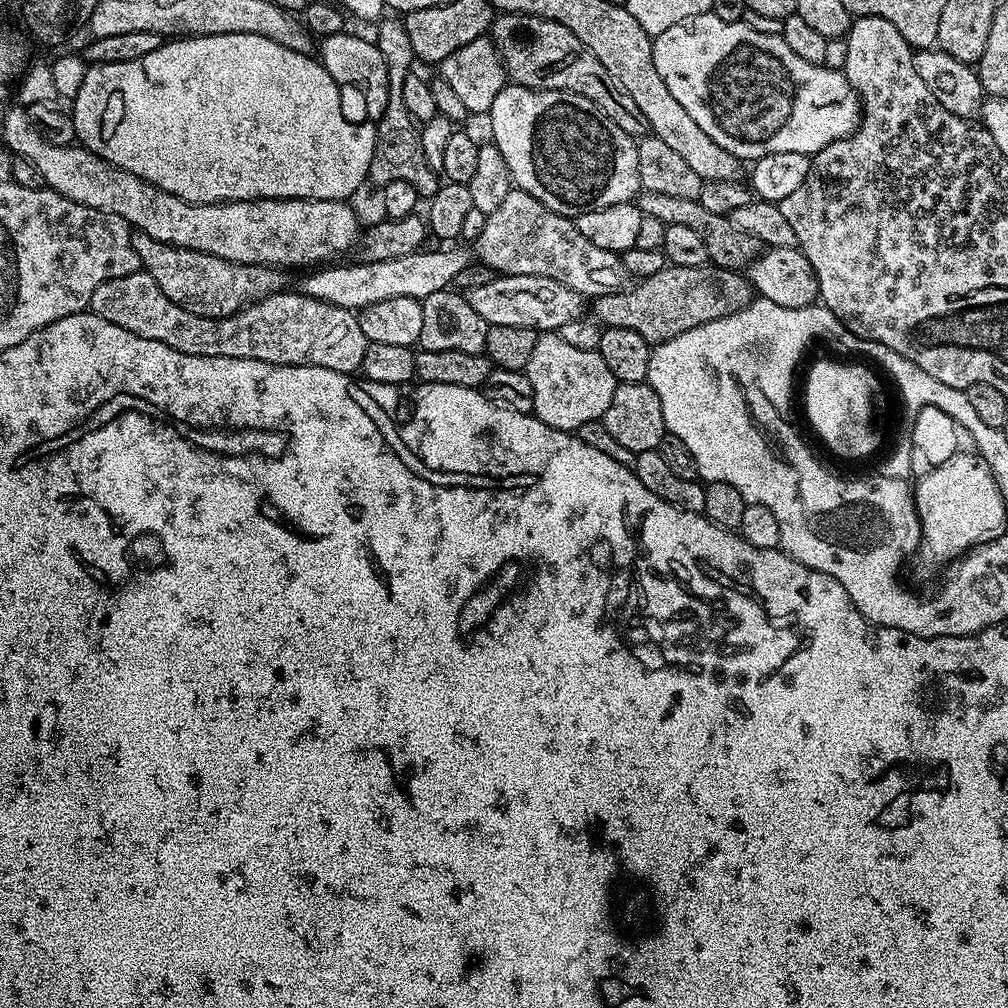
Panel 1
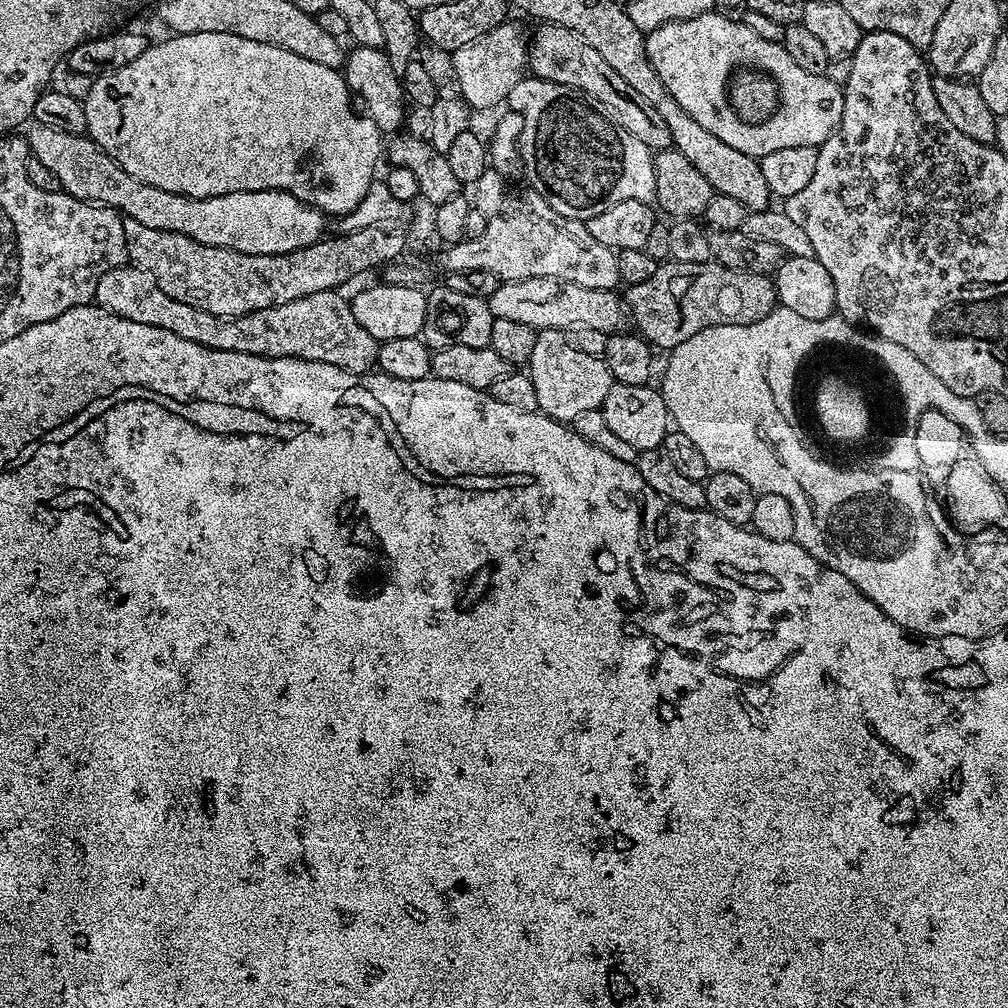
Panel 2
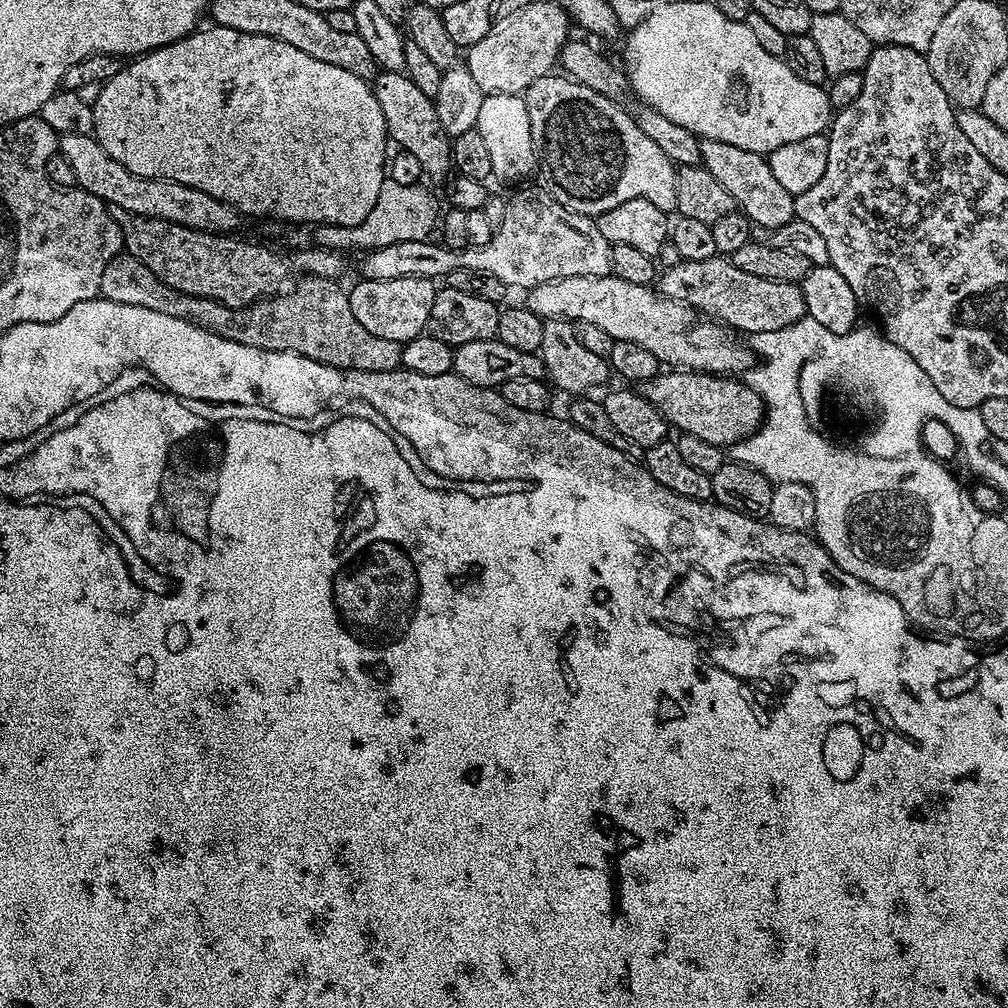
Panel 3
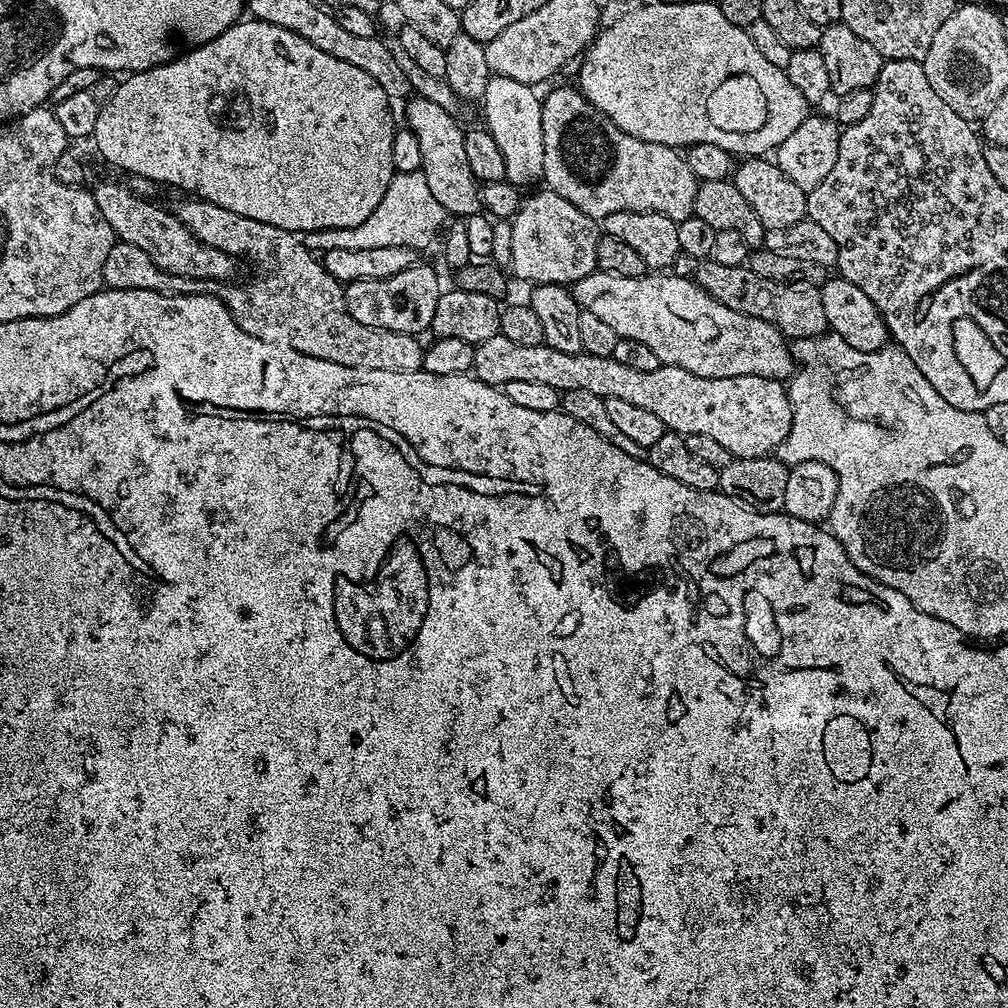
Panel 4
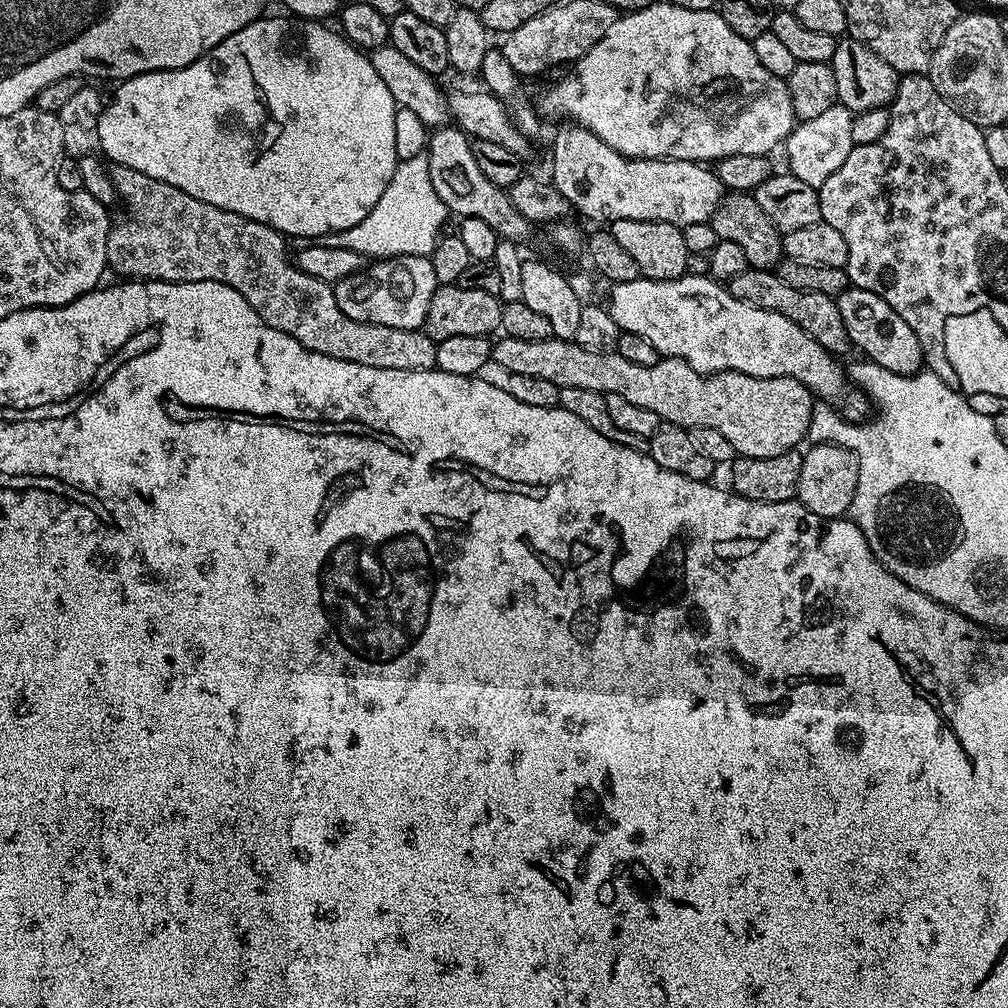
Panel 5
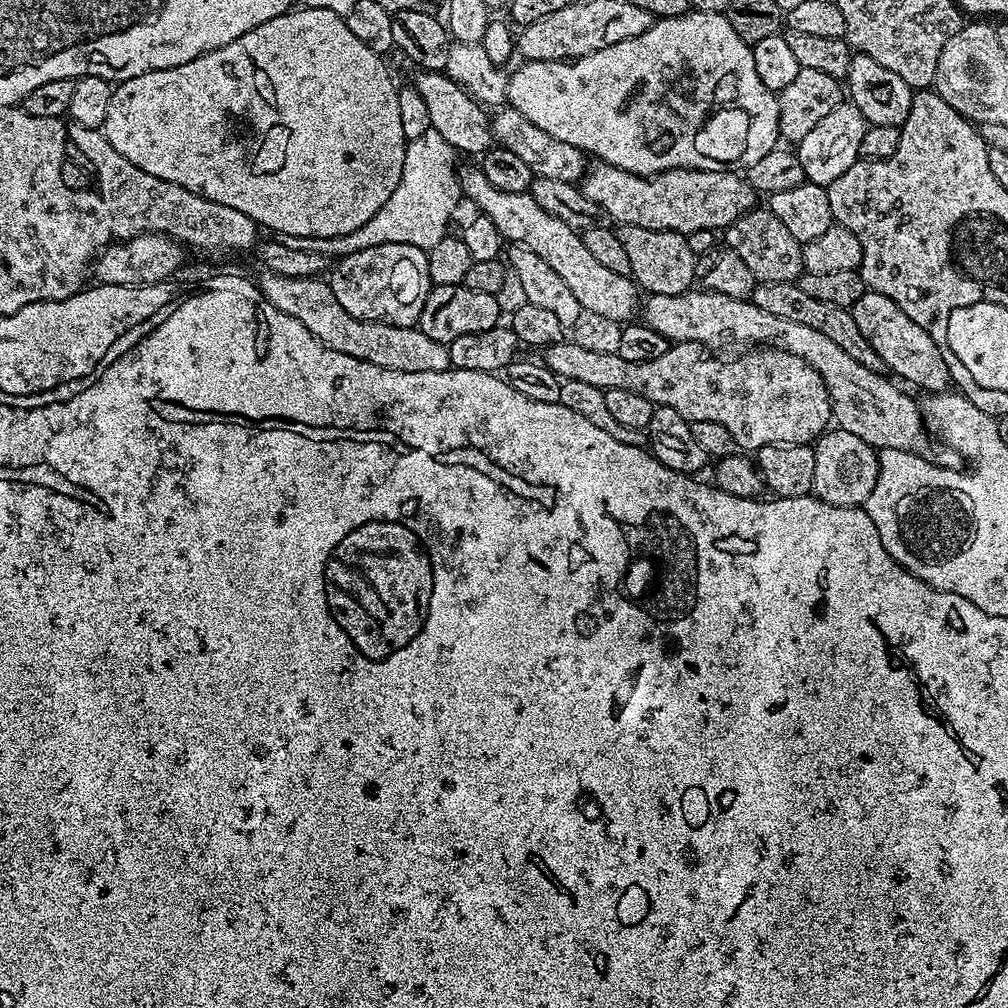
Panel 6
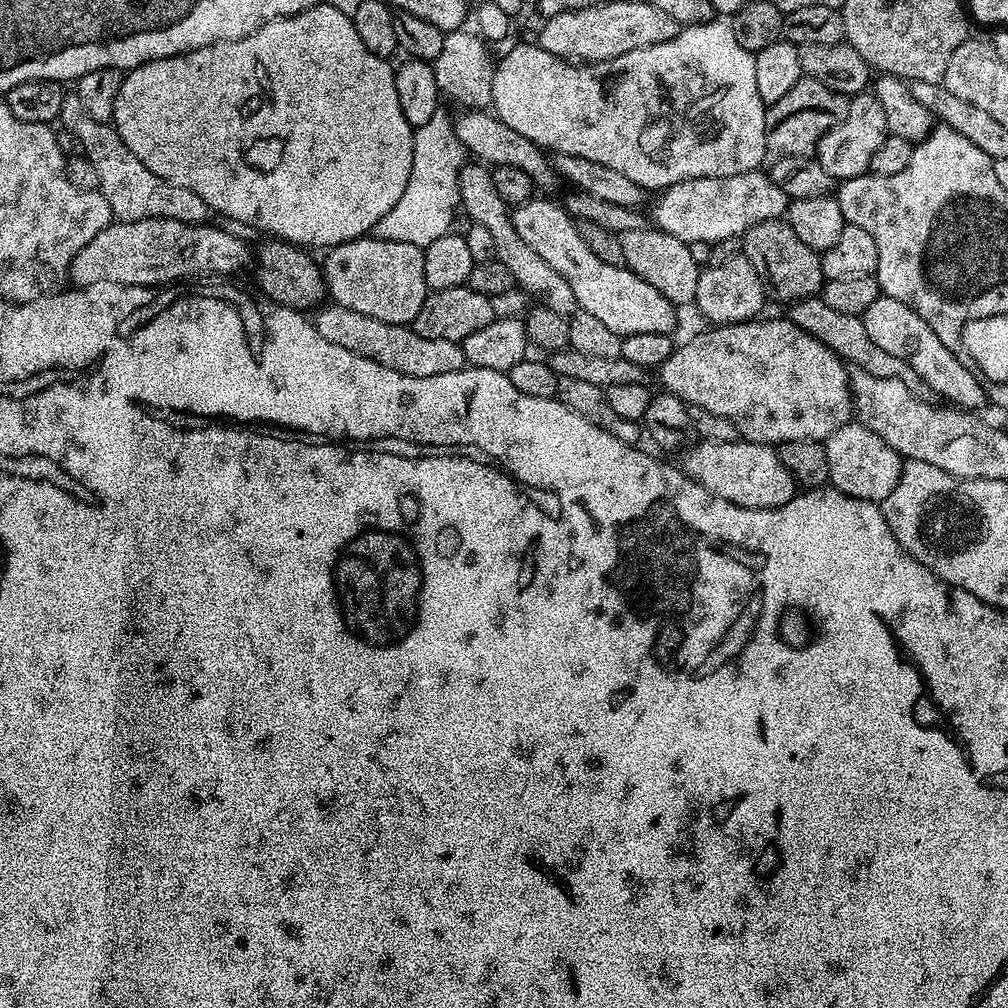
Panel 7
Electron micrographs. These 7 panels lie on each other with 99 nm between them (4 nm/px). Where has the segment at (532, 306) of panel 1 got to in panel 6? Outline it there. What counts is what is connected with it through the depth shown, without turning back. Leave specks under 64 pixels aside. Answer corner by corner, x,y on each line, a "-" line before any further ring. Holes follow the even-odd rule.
696,291
649,295
642,304
643,323
658,330
658,334
662,334
670,342
698,342
708,350
736,348
739,344
748,344
744,346
771,346
790,354
798,354
798,358
818,370
832,403
835,427
850,430
850,434
862,438
862,442
877,450
906,450
915,456
931,460
937,468
961,467
962,457
955,448
932,448
928,441
928,432
924,429
924,420
920,417
921,405
917,401
916,405
899,388
901,385
893,382
887,375
866,370
862,362
854,362
850,354
846,354
830,338
825,338
819,330
802,326
799,322
790,322
790,318
778,318
775,314
758,310
751,299
735,300
717,292

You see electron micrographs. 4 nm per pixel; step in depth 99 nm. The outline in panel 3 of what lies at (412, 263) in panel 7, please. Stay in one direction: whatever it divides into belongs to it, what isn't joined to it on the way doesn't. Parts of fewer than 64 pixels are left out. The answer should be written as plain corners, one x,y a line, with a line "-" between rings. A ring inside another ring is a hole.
360,278
357,281
353,288
347,289
350,310
354,310
354,318
362,322
370,334
403,342
414,339
427,329
430,306
434,306
438,291
433,281
426,278
390,278
386,282

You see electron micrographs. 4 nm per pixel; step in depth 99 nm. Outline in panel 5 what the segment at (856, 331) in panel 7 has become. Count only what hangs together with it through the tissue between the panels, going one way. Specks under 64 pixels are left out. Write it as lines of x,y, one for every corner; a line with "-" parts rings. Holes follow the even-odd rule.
747,268
742,274
727,281
727,290
742,302
750,306
758,306
762,310
774,310
774,314
782,314
782,318
790,318
794,326
802,326
814,342
818,342
828,352
841,354
852,348
850,334
846,334
846,325
842,323
842,314
838,314
838,306
833,297
806,290
794,290
794,286
786,286
782,278
772,270

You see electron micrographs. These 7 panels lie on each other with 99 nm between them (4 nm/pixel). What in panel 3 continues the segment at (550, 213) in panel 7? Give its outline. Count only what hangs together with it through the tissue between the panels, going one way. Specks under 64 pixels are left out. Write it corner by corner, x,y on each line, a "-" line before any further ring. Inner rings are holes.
381,71
375,77
374,91
378,106
386,118
391,143
414,154
414,158
422,162
422,170
427,179
440,180
447,172
451,173
452,146
450,138
442,130
442,122
438,122
433,97
422,94
422,90
418,90
418,86
414,86
412,79
404,72

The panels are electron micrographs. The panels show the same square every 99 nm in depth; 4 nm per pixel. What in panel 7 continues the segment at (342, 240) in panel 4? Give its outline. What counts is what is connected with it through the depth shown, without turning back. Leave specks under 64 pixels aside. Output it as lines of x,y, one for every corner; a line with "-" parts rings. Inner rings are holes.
436,112
434,118
426,122
426,126
413,131
414,162
410,170
410,182
406,182
406,190
402,190
402,198
398,198
394,210
390,210
386,218
377,222
374,232
379,239
410,242
426,249
430,242
434,242
434,238
449,235
448,227
460,203
458,174
466,160
458,154
452,156
454,122
446,112

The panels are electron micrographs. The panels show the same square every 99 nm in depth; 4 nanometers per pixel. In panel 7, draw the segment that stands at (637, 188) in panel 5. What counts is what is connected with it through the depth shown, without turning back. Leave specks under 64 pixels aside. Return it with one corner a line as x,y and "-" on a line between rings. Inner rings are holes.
757,170
755,172
743,172
737,176
715,176
714,178
694,178
683,180
677,184
671,184
669,188
659,193
656,205
650,211
650,220
655,227
661,228
664,232
674,234
687,244
694,242
706,242
714,244
722,239
743,237
744,231
763,220
778,220
787,213
790,203
788,196
778,186
774,186
771,175
767,171

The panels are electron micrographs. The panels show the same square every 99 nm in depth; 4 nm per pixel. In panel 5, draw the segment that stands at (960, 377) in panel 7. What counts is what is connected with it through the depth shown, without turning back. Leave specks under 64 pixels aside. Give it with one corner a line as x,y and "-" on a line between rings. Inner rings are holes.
851,286
840,296
835,297
835,302
838,306
838,314
842,314
842,323
846,325
846,334
850,334
850,342
855,351
860,351
860,354
867,357
871,363
882,366
894,374
915,376
917,372
921,371
924,364
924,351
918,342
918,334
914,334
914,330
910,330
910,326
906,326
906,321
890,307
890,302
882,302
882,298
878,298
878,294
874,294
870,290

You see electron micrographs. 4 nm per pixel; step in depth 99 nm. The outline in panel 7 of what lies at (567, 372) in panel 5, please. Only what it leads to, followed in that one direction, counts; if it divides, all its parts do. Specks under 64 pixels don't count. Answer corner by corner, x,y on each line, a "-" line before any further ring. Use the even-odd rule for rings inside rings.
764,319
712,326
709,332
700,332
681,348
679,345
672,351
670,358
660,364
659,387
682,398
692,408
701,408
734,422
741,437
755,444
779,446
791,440
823,442
830,434
834,434
834,430
853,419
852,391
848,385
849,369
839,356
818,342
818,338
794,326
792,320

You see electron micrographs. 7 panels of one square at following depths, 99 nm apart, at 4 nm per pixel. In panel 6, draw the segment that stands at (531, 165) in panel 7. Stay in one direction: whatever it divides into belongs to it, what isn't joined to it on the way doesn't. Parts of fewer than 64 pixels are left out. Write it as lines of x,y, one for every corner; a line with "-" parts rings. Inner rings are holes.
420,70
415,74
417,76
410,80
410,84
418,90
418,94
422,94
422,102
426,102
426,111
430,113
432,128
438,130
438,134
442,134
442,138
446,138
446,142
450,142
450,146
456,149
457,153
483,154
493,147
489,113
467,89
461,88
444,72

